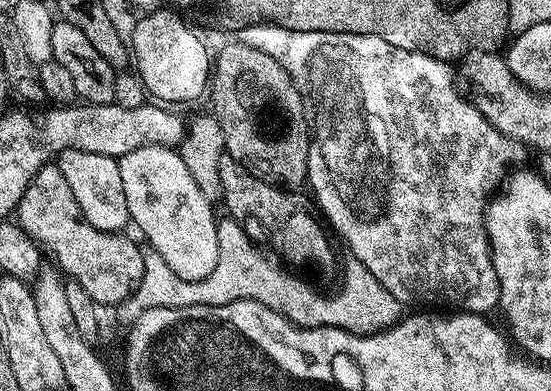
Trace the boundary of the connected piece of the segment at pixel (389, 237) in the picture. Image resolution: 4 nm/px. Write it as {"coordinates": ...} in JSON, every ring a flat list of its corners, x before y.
{"coordinates":[[271,24,242,26,238,33,238,40,242,44,250,44,250,48,258,48,258,52,266,52,266,56,274,56,274,60,278,60,278,64,286,68,290,80,294,80,298,92,304,97,304,104,314,127,308,143,307,185,312,186,312,194,317,202,315,205,318,210,320,205,319,213,326,222,328,217,327,225,332,225,340,233,341,240,352,249,351,257,374,272,374,280,378,280,378,284,382,284,382,288,386,288,386,292,390,292,390,296,394,296,402,304,417,302,420,305,417,307,420,308,447,308,452,312,482,315,487,315,488,310,495,311,500,300,500,285,492,267,488,233,484,230,484,208,501,185,502,175,522,153,522,147,514,139,495,130,476,111,467,97,460,98,452,84,453,67,422,52,406,52,406,48,394,48,394,44,386,44,386,40,378,36,346,32,290,32,290,28,278,28]]}

